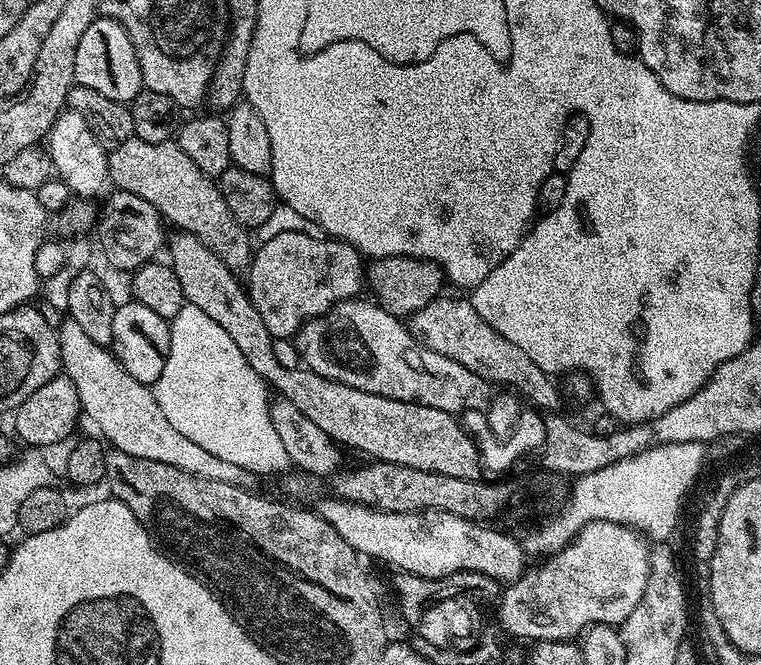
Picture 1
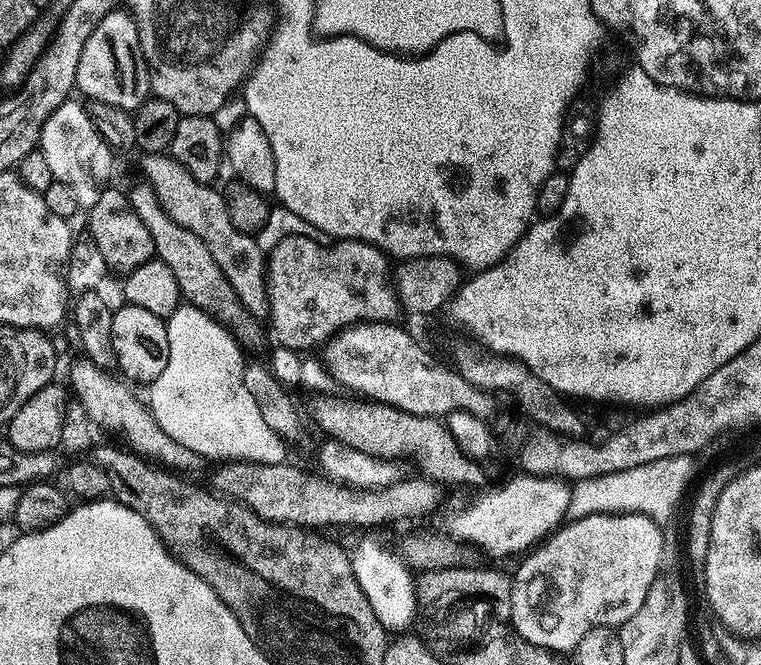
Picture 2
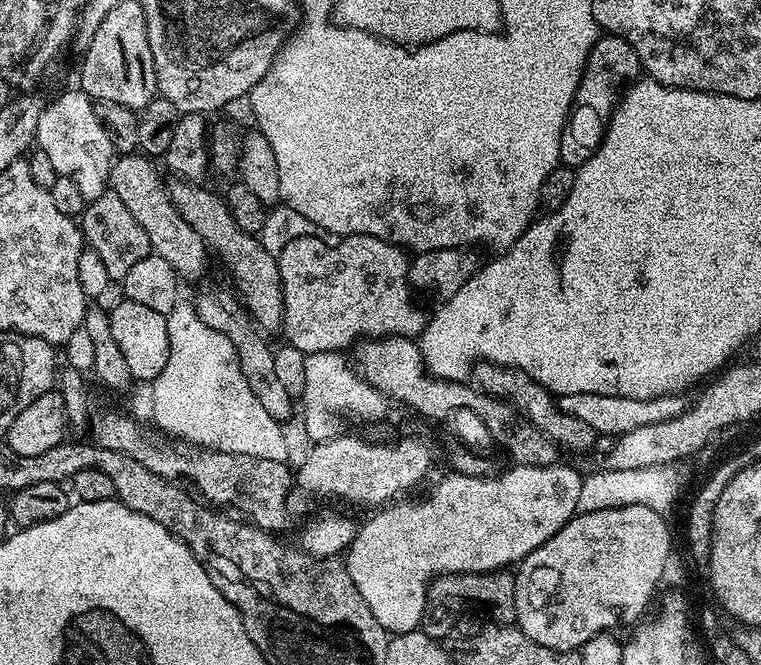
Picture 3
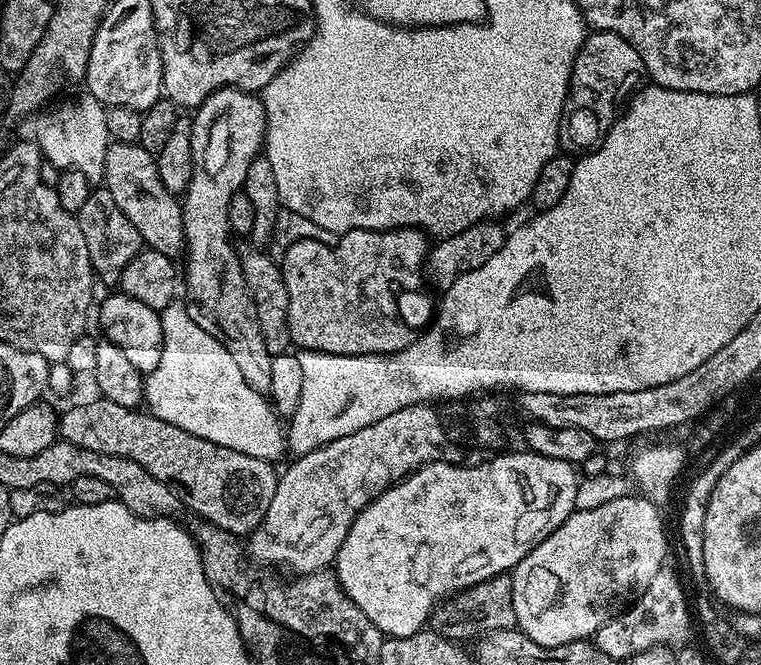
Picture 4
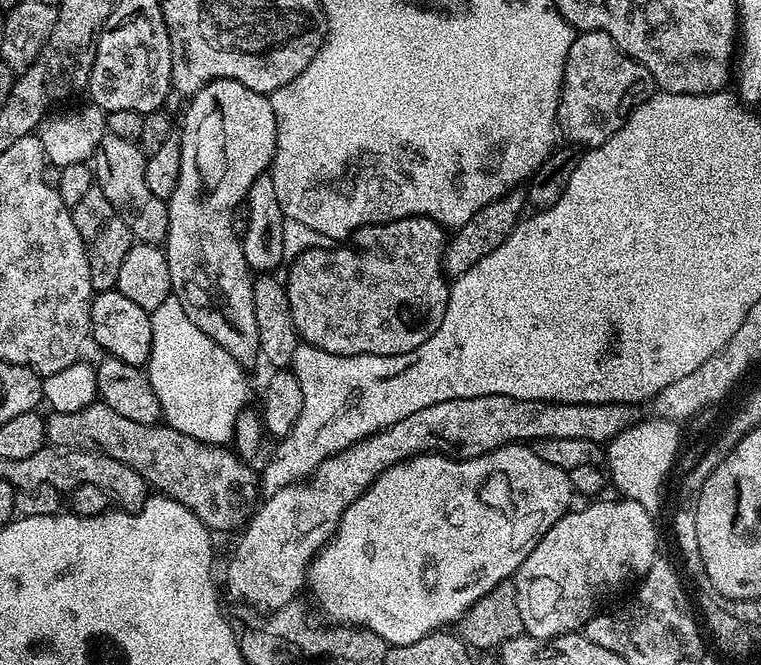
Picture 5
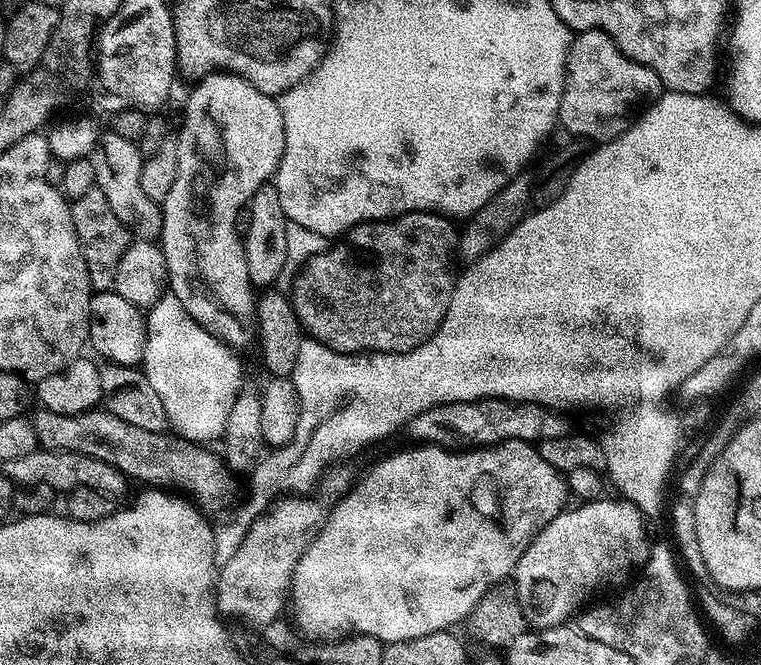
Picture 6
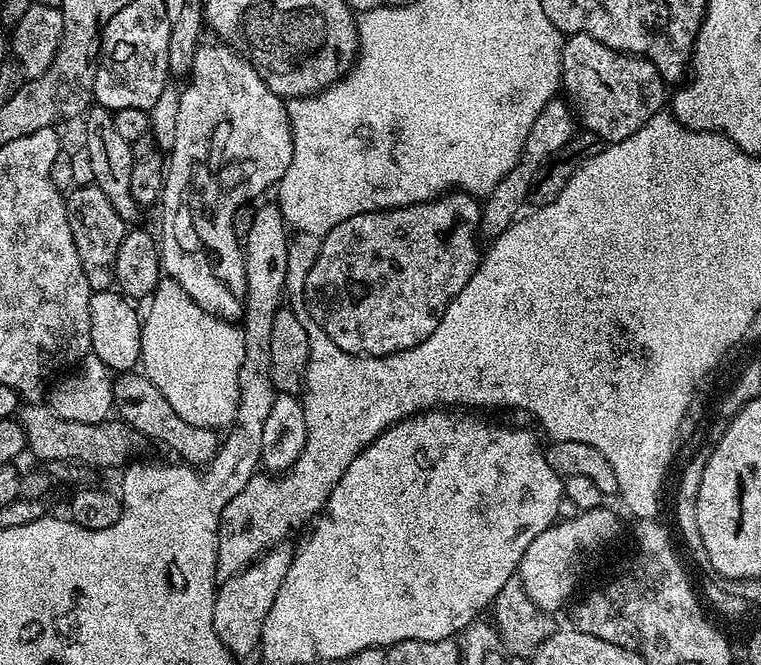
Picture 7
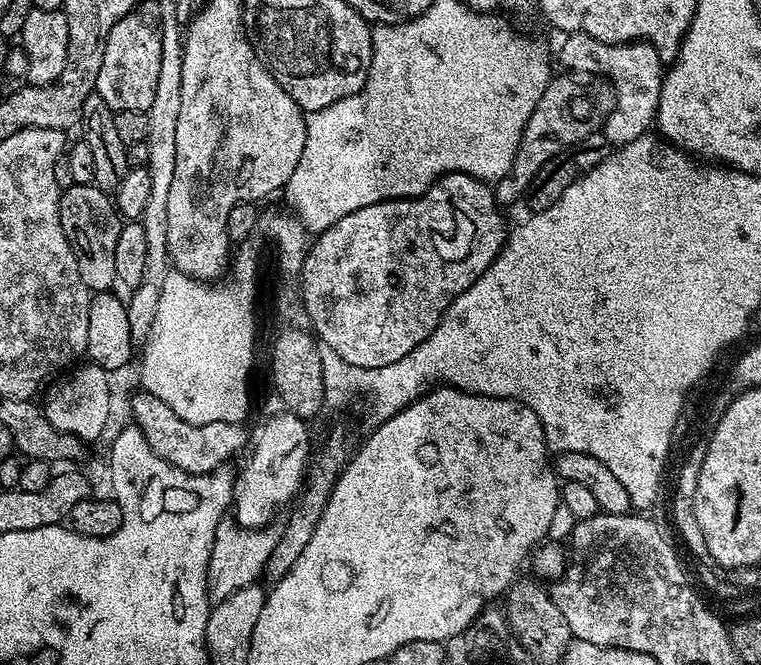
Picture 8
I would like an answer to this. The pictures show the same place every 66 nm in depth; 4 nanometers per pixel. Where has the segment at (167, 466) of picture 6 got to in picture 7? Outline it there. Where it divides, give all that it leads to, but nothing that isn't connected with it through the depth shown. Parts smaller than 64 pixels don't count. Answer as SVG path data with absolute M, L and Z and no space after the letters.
M47 403L24 404L18 408L18 419L26 434L27 451L33 452L43 462L63 460L66 464L78 464L92 468L116 468L135 461L144 452L146 441L138 430L119 418L103 420L101 424L74 422L70 418L58 418Z

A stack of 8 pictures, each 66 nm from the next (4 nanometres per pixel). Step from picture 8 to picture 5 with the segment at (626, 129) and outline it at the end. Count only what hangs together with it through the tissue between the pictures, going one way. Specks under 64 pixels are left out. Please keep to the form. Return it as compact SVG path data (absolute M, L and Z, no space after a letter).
M580 32L573 39L564 63L564 81L556 111L558 132L569 145L598 148L623 128L633 108L652 99L656 80L634 58L630 58L605 32Z

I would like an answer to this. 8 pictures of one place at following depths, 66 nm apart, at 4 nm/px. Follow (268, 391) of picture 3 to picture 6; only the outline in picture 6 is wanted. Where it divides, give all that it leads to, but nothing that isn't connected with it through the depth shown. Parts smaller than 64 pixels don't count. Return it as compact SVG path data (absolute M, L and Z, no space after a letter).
M217 70L209 72L197 84L200 85L189 94L188 105L184 108L184 125L180 128L180 136L175 137L176 149L178 150L178 170L174 174L174 186L170 186L170 194L166 194L166 198L162 201L164 221L162 222L158 243L164 250L171 295L176 296L186 306L189 314L199 321L208 332L215 333L217 337L230 346L237 346L236 344L248 344L251 340L253 343L254 317L257 315L258 296L254 291L254 285L250 282L250 274L246 270L244 242L242 236L235 230L235 219L238 218L241 211L247 209L248 205L251 204L256 191L265 187L275 177L284 153L286 134L284 133L279 103L273 97L262 94L262 90L255 88L245 76L238 76L235 72Z

